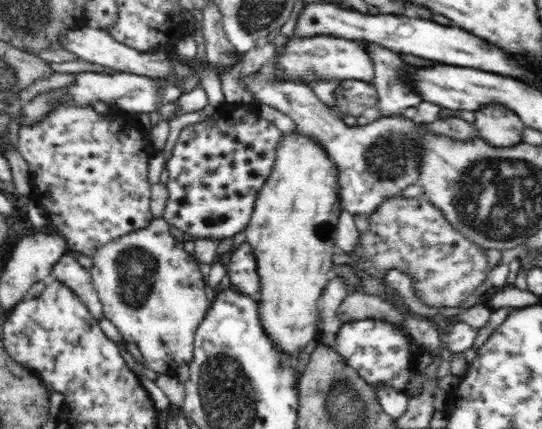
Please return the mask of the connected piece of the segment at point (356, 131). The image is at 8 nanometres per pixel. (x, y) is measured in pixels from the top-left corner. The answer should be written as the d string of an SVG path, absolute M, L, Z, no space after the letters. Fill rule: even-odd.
M271 60L263 63L258 72L243 79L242 84L256 100L273 106L287 114L296 124L296 130L319 143L339 171L341 206L352 216L373 214L381 202L400 194L410 184L419 180L418 144L416 140L423 131L431 129L457 141L479 138L473 125L461 117L440 117L432 123L409 119L403 114L381 117L367 125L348 126L325 103L319 100L311 86L305 83L286 82L276 78Z

